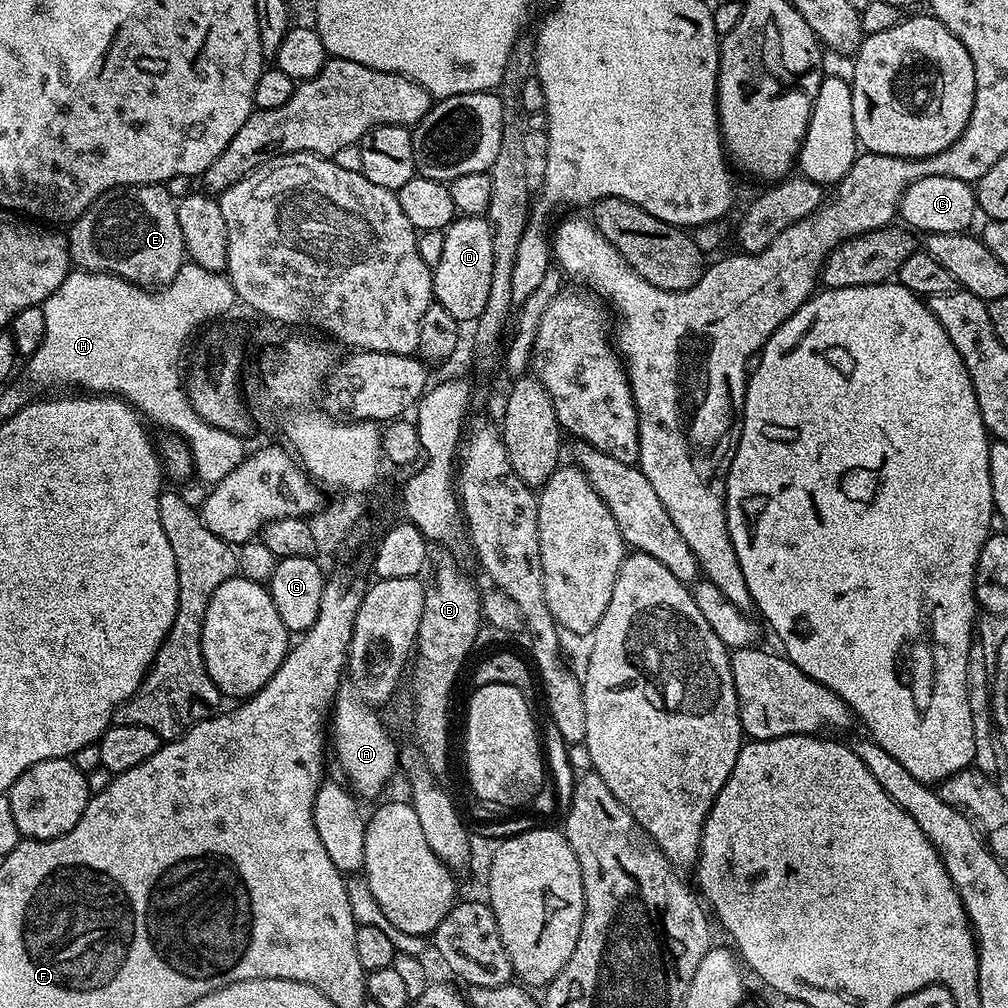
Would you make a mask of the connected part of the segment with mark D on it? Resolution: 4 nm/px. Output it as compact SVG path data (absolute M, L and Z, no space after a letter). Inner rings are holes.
M461 216L444 229L446 243L442 250L442 259L432 273L432 295L435 303L446 306L449 314L461 322L474 322L486 310L486 298L490 298L490 277L494 275L494 238L492 227L484 216Z

